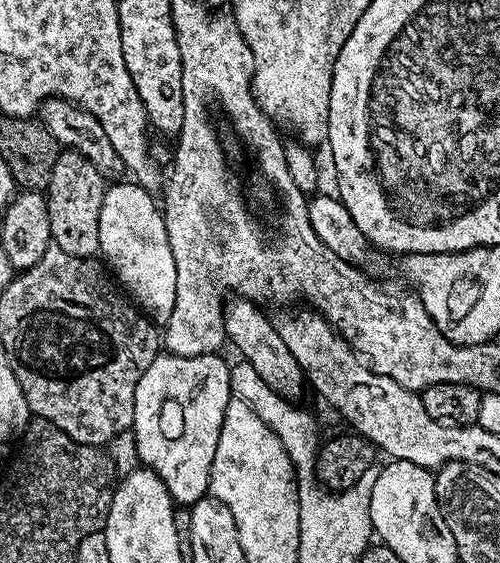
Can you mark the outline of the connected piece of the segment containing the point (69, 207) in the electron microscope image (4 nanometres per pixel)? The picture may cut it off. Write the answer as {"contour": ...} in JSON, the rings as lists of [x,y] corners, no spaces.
{"contour":[[[69,149],[59,153],[49,176],[45,197],[49,208],[51,240],[61,248],[61,252],[69,252],[69,256],[78,258],[95,258],[99,254],[99,221],[105,195],[107,186],[103,174],[97,172],[97,168],[93,168],[85,156]]]}

